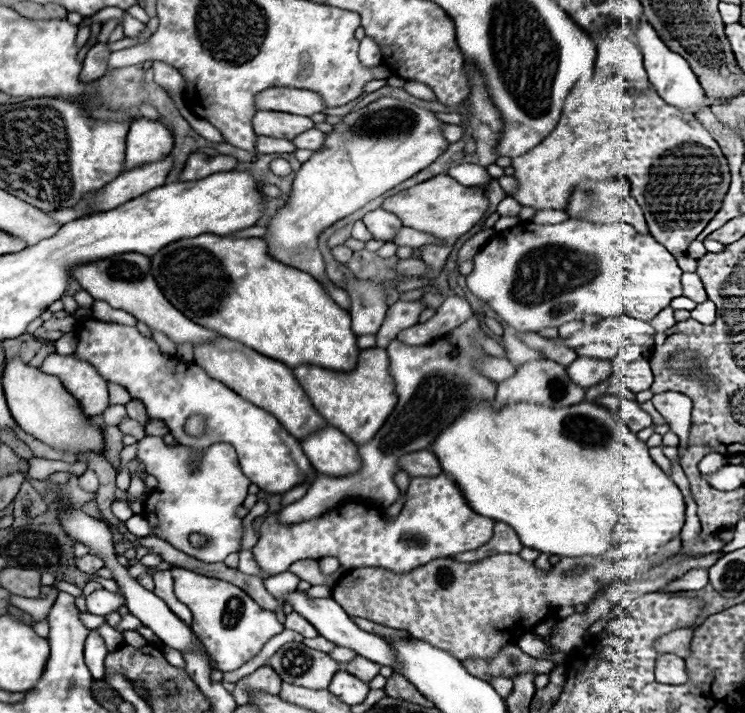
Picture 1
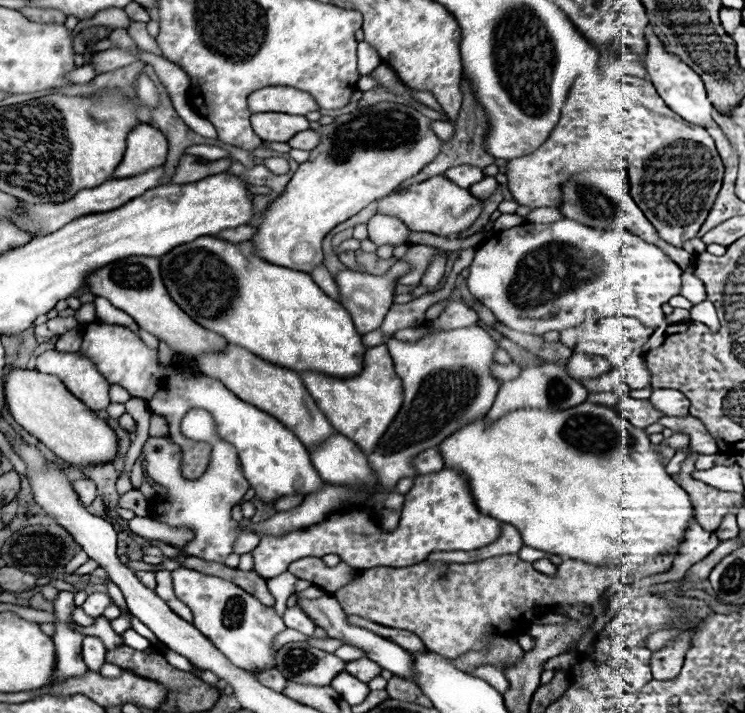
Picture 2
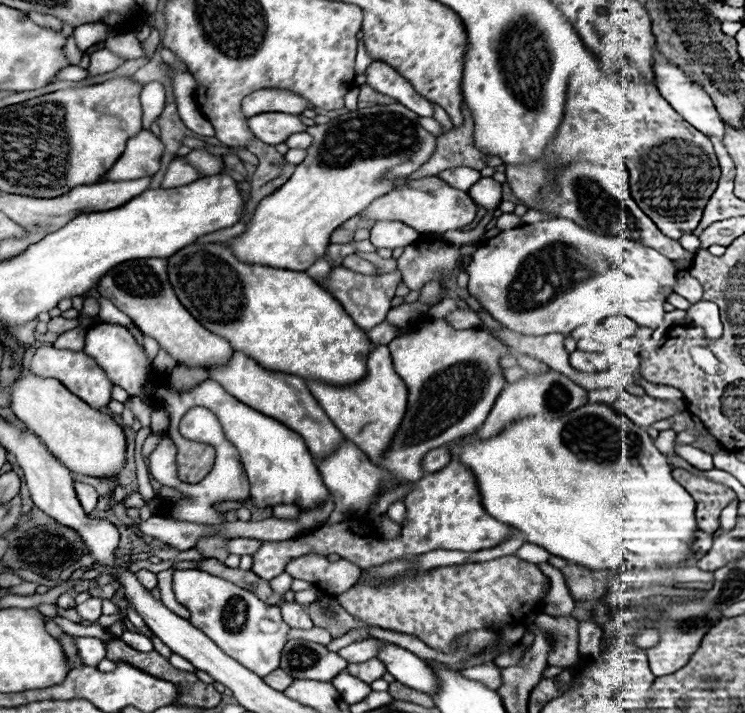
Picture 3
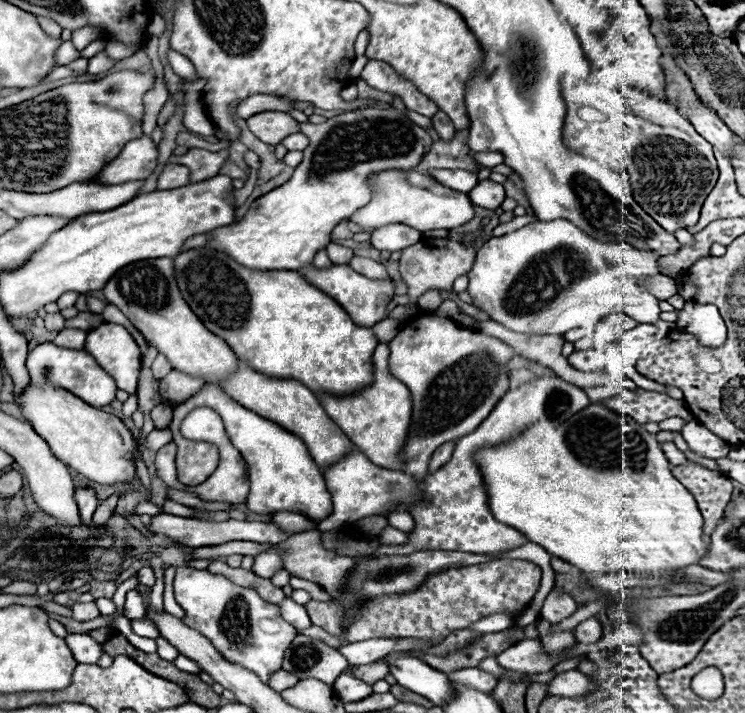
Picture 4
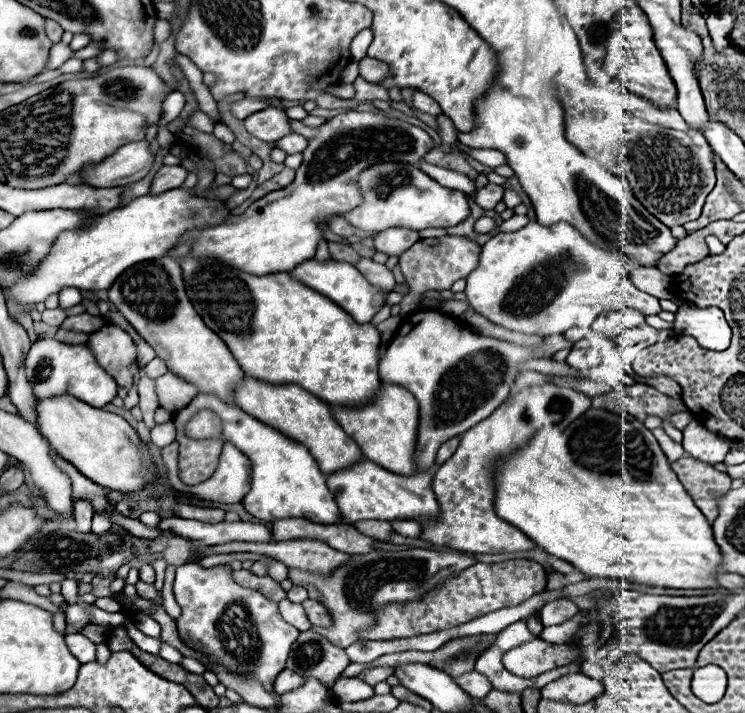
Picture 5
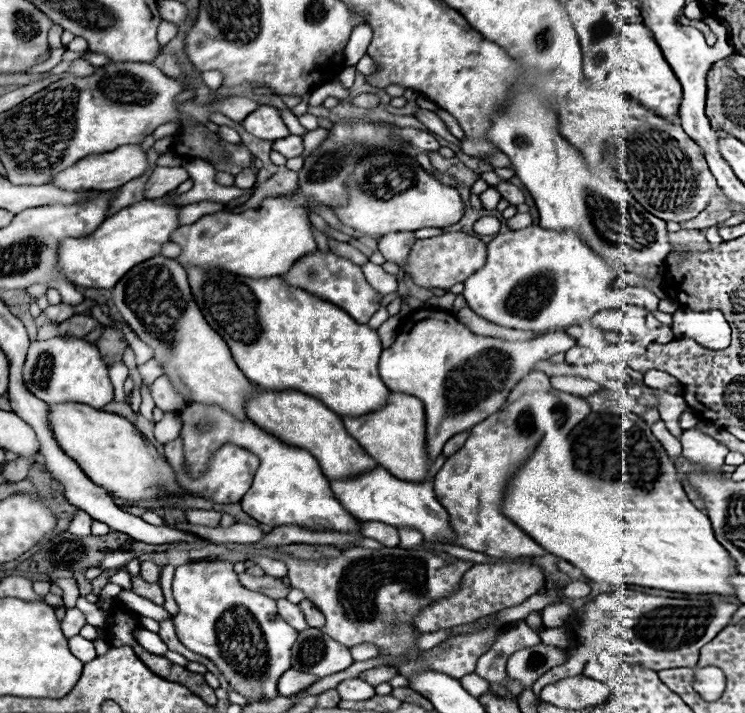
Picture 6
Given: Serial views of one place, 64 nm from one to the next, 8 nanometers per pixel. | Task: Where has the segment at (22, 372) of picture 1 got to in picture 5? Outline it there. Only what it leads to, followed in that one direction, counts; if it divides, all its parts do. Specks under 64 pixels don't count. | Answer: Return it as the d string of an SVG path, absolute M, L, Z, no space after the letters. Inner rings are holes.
M62 394L36 398L36 422L40 434L48 440L52 450L74 464L78 472L92 482L120 492L138 492L150 482L142 442L136 430L118 414L92 408L70 394Z

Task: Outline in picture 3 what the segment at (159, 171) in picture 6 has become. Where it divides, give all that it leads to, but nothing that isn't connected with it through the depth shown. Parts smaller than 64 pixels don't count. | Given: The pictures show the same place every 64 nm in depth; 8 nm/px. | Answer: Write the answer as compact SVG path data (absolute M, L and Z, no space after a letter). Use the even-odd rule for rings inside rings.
M178 158L178 160L174 160L174 162L170 164L170 168L168 168L166 176L164 176L162 186L164 186L164 188L176 188L176 186L190 184L190 182L194 182L194 180L198 180L198 178L202 178L200 170L194 168L194 166L190 166L186 158Z

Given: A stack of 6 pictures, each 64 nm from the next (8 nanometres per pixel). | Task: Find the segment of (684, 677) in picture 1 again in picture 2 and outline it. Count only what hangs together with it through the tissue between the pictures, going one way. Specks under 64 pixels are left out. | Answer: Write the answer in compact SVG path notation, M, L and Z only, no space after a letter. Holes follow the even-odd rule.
M696 626L682 628L682 636L678 640L670 642L664 650L652 654L650 668L652 668L654 680L674 680L680 674L682 662L684 662L684 654L690 648L690 636L692 636L694 628Z

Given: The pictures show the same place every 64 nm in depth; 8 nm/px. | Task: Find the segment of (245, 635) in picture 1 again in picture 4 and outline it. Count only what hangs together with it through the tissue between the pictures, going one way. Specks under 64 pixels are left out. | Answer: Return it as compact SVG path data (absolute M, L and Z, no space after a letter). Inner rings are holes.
M186 566L176 568L174 594L176 602L186 610L184 622L204 634L224 658L252 670L262 682L268 682L270 676L282 668L284 650L296 636L296 628L280 618L276 604L264 602L254 590L236 586L224 576Z

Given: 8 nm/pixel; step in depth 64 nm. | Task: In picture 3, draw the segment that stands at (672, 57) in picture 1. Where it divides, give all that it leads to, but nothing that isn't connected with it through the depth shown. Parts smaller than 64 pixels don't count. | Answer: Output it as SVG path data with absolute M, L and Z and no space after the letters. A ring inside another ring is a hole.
M656 54L654 56L654 64L652 64L652 70L654 70L654 78L656 78L656 86L660 90L660 94L668 100L668 104L686 120L690 122L692 126L696 126L696 130L704 132L706 136L718 136L718 138L724 138L724 122L720 120L712 100L708 98L708 94L702 90L702 86L698 82L694 82L682 68L678 68L676 64L670 62L662 54Z

